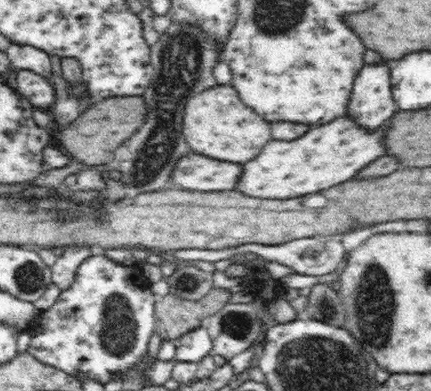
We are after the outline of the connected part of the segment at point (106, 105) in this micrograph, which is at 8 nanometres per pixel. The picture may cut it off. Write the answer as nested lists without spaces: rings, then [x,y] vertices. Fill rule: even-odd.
[[[142,96],[104,98],[94,101],[66,127],[54,130],[60,148],[73,156],[73,160],[87,166],[107,166],[114,157],[114,150],[142,127],[146,119],[146,102]]]

